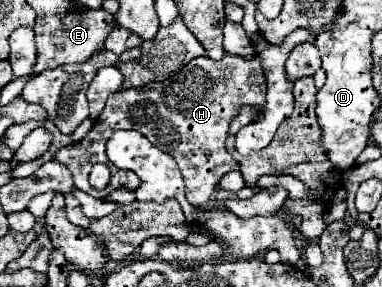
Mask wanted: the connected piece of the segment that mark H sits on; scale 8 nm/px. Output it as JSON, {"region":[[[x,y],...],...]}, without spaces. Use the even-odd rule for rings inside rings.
{"region":[[[225,55],[219,61],[213,61],[209,57],[195,57],[171,79],[147,83],[143,87],[119,89],[117,93],[113,93],[107,99],[107,105],[97,117],[93,129],[79,143],[71,143],[71,147],[61,147],[55,153],[55,161],[67,165],[73,175],[75,187],[93,195],[95,199],[103,199],[119,185],[135,191],[139,187],[137,175],[125,169],[117,169],[115,165],[111,167],[105,155],[105,143],[109,141],[111,133],[119,129],[135,129],[151,139],[155,147],[167,151],[177,161],[185,179],[187,201],[195,207],[201,207],[211,199],[211,193],[215,191],[219,179],[227,171],[237,169],[237,161],[225,149],[231,121],[245,105],[257,105],[259,119],[265,105],[265,91],[267,85],[261,61],[257,57],[243,59],[239,55]],[[95,163],[105,163],[111,169],[111,181],[103,191],[97,191],[89,185],[89,173]]]}

